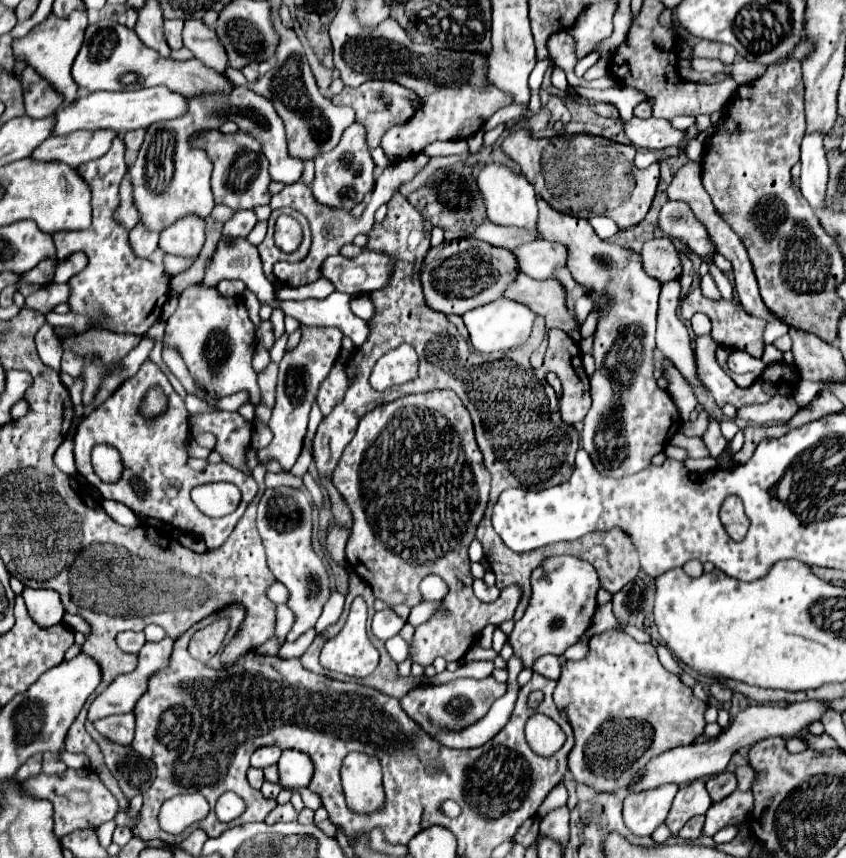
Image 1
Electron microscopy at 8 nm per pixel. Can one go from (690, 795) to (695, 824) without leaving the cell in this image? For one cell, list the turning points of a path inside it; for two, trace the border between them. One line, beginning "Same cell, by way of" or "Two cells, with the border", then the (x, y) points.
Two cells, with the border (678, 836), (680, 829), (683, 829), (685, 827), (685, 824), (690, 819), (692, 819), (692, 817), (705, 814)

